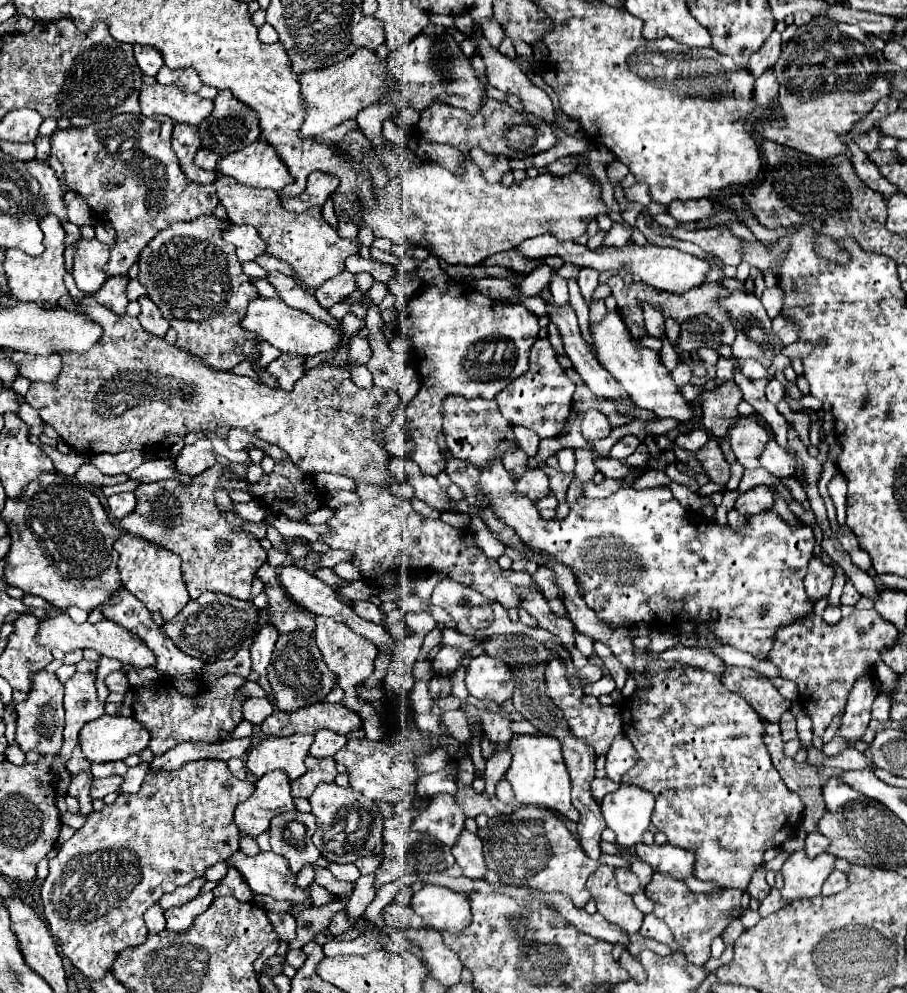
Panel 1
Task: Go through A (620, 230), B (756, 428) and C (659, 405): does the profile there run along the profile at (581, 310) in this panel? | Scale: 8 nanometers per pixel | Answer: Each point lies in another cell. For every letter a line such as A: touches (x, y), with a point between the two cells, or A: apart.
A: apart
B: apart
C: touches (592, 338)

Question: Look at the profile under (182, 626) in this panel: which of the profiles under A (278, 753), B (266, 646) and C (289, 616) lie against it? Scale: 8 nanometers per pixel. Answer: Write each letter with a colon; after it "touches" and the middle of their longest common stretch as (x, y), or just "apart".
A: apart
B: touches (262, 627)
C: touches (270, 615)

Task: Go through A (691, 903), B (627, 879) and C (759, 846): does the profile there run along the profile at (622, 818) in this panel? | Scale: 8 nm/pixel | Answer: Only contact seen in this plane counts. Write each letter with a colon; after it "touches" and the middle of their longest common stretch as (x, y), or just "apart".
A: apart
B: apart
C: touches (644, 790)

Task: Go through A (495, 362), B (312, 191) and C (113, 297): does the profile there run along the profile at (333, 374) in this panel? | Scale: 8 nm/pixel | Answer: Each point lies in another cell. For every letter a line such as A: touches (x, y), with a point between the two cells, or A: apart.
A: touches (379, 442)
B: apart
C: touches (108, 308)

